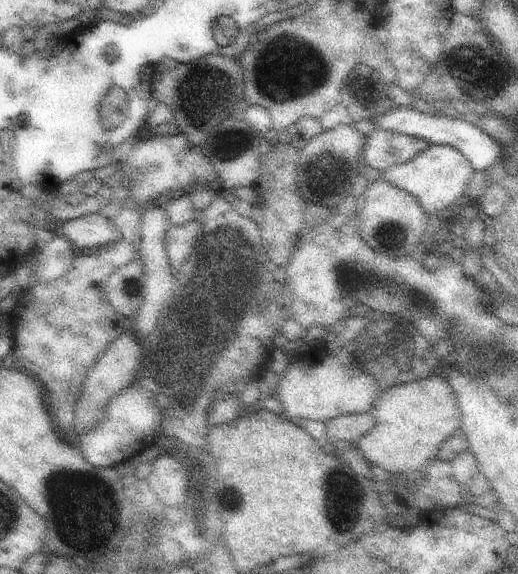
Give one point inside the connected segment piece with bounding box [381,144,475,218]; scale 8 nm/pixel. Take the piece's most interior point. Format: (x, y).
(439, 177)

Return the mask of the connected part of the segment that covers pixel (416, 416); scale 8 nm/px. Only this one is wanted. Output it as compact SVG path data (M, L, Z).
M431 374L423 380L399 384L393 388L383 390L377 400L373 402L371 408L373 422L377 422L367 434L363 434L353 446L361 452L363 460L369 462L375 468L385 468L387 472L417 472L417 470L427 470L429 464L437 458L439 448L445 444L445 440L455 434L455 430L461 428L461 410L457 406L457 398L451 390L451 386L445 382L445 378L439 378L437 374Z

